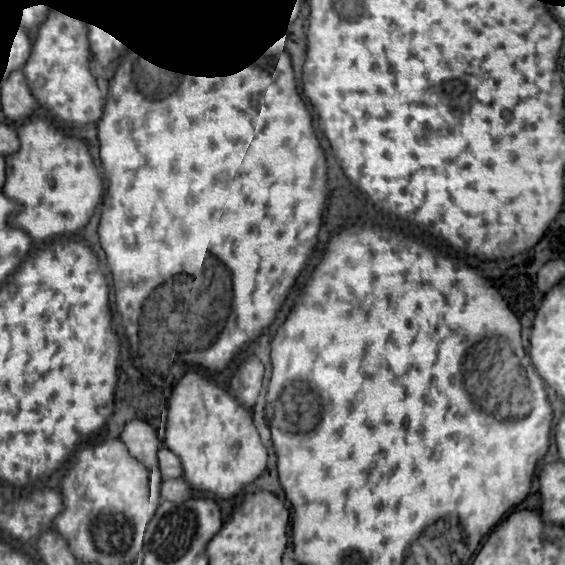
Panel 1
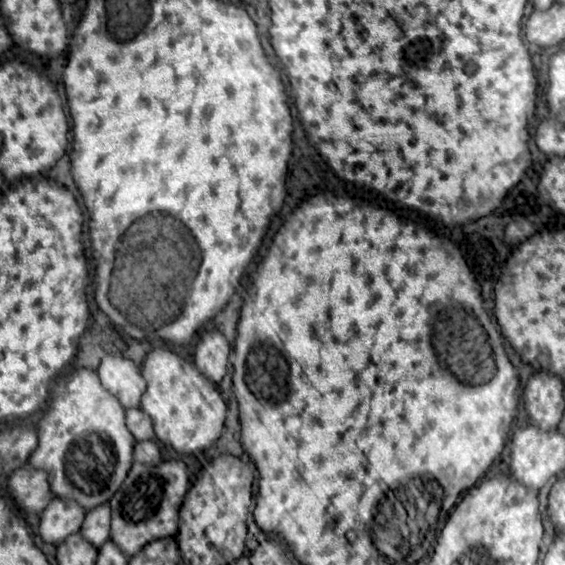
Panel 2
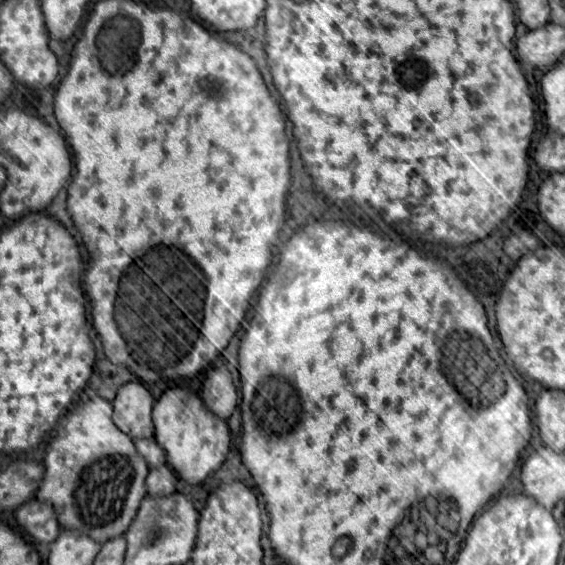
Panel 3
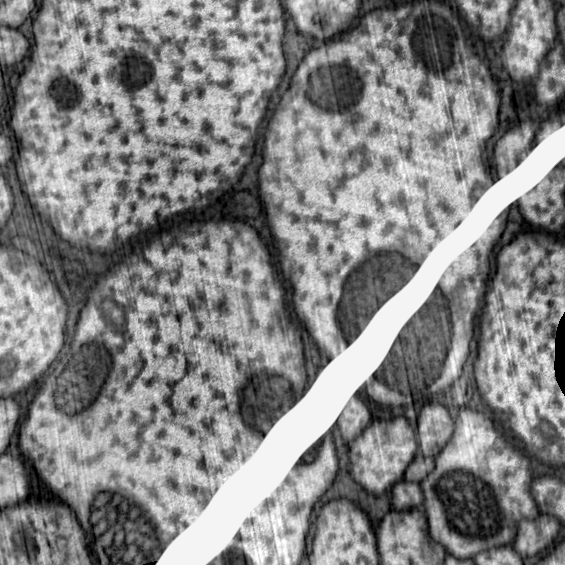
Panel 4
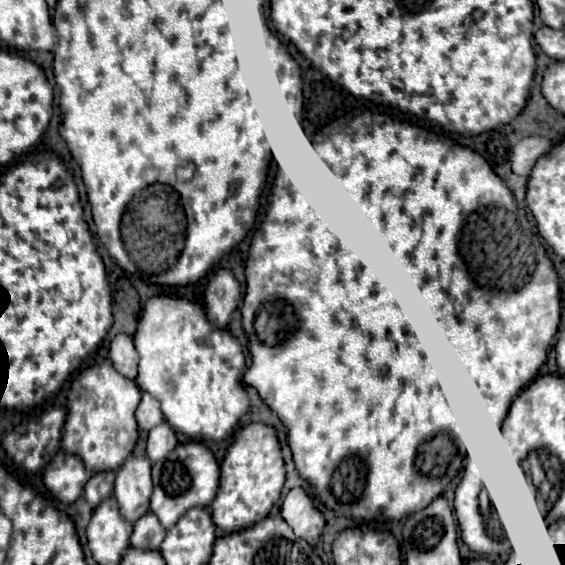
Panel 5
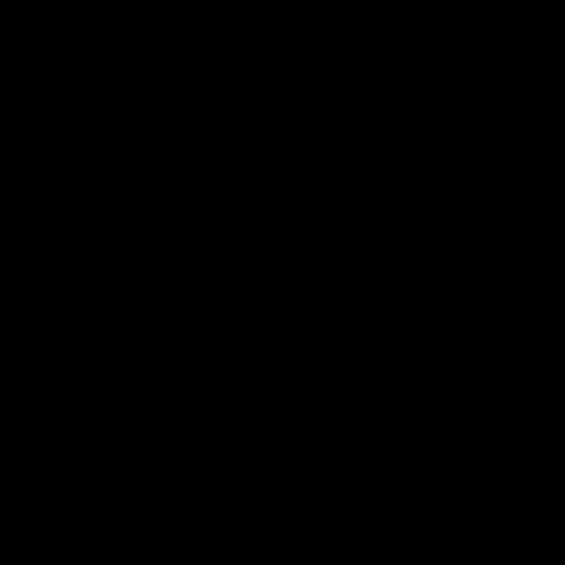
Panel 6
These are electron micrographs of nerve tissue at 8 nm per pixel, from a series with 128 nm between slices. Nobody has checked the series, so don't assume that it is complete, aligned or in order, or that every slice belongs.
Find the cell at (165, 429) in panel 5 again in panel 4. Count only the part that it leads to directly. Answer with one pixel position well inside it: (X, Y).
(406, 496)

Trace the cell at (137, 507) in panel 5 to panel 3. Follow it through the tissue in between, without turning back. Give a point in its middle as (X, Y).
(110, 563)

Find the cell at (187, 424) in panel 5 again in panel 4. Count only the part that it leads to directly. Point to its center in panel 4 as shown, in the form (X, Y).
(377, 459)

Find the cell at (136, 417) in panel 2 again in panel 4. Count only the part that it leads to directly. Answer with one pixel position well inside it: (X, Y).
(419, 468)

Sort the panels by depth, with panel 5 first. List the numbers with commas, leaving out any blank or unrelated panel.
5, 1, 2, 3, 4

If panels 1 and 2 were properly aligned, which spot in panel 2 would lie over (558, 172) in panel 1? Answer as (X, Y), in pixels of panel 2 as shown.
(516, 124)

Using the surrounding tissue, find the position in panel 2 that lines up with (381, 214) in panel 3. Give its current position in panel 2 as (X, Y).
(385, 200)

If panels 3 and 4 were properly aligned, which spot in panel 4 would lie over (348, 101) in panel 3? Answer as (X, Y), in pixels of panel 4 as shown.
(206, 91)

